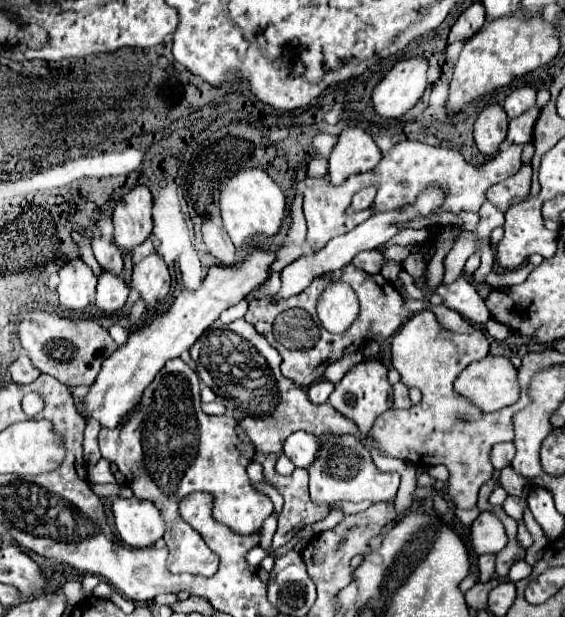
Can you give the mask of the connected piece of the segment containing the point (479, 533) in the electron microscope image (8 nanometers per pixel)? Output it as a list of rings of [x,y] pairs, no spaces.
[[[481,513],[471,525],[471,543],[477,555],[499,553],[508,543],[505,527],[495,513]]]

